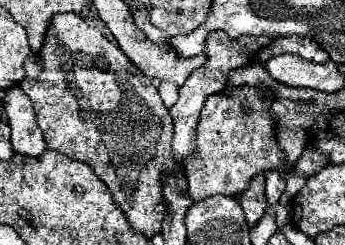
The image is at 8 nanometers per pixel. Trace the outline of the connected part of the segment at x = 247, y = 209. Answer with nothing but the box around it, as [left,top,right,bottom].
[237,173,267,227]

